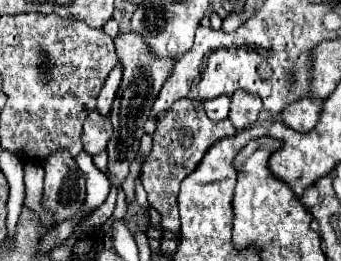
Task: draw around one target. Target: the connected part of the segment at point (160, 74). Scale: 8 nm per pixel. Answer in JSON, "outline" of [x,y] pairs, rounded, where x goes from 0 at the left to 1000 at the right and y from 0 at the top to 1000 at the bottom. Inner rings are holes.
{"outline":[[[355,126],[337,142],[337,188],[349,211],[349,234],[361,241],[361,303],[349,326],[349,349],[337,364],[331,410],[320,425],[320,456],[331,471],[331,525],[314,556],[314,594],[320,594],[320,655],[326,655],[326,693],[331,701],[361,701],[378,670],[384,617],[402,602],[408,579],[408,540],[419,502],[425,464],[437,456],[443,410],[472,349],[472,326],[496,295],[507,264],[507,234],[490,226],[443,226],[431,172],[419,149],[396,126]]]}

